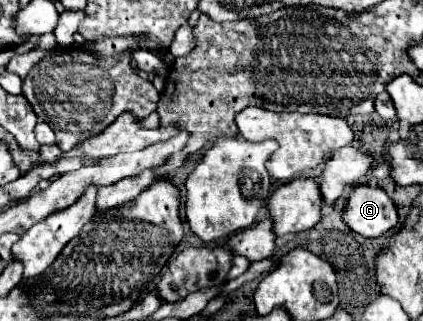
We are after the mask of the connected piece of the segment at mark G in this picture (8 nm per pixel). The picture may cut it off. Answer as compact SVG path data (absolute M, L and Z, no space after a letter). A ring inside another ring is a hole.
M360 184L348 196L342 220L364 238L378 238L398 224L398 212L382 188Z

